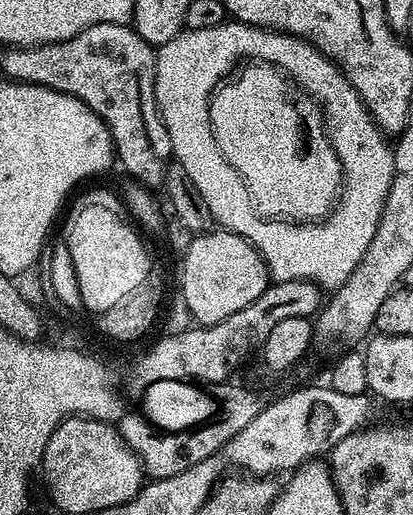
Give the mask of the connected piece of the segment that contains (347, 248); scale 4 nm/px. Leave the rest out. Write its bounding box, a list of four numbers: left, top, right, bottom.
[156,20,394,292]

